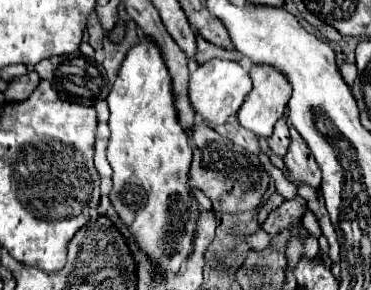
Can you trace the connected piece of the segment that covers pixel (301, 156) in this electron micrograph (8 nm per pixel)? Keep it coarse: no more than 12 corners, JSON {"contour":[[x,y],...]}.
{"contour":[[291,129],[287,177],[319,187],[321,169],[307,143]]}

